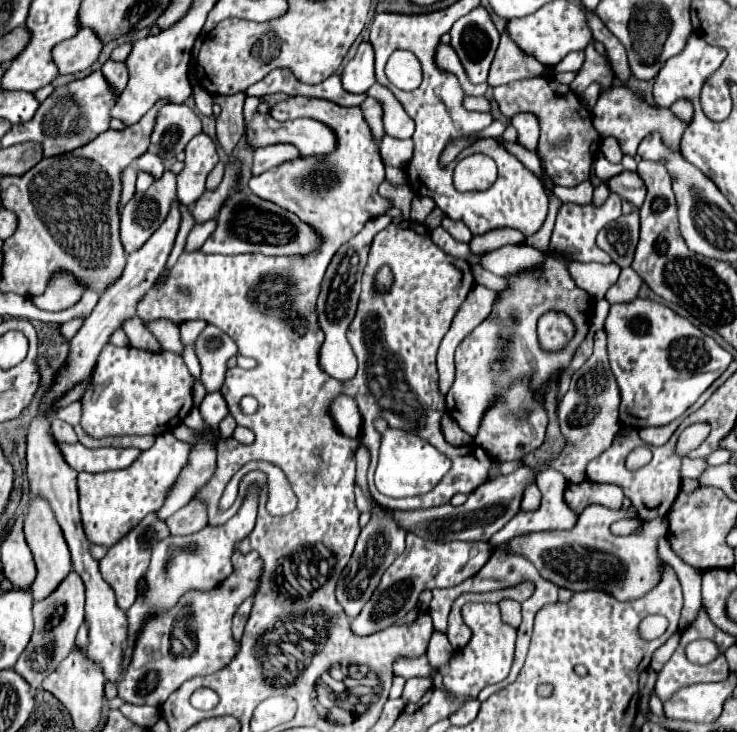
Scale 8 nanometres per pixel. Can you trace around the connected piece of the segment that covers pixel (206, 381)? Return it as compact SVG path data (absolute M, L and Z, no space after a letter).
M207 325L195 341L195 353L201 363L201 383L209 393L219 391L225 379L227 361L237 355L235 341L219 327Z

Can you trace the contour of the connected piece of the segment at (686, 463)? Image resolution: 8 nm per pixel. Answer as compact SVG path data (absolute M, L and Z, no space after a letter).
M683 459L680 476L684 478L698 478L701 471L707 467L705 459Z

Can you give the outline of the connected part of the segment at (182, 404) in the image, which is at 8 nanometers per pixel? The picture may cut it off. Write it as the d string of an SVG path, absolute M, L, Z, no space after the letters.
M107 345L93 369L93 383L81 399L81 425L91 437L163 435L181 425L191 411L191 387L193 377L179 355Z

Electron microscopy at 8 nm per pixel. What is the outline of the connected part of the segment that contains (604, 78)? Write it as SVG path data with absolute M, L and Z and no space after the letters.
M594 41L589 42L589 47L585 49L585 63L579 69L577 77L569 85L573 93L583 93L591 83L599 83L601 91L613 87L613 73L611 65L605 57L601 57L594 47Z

